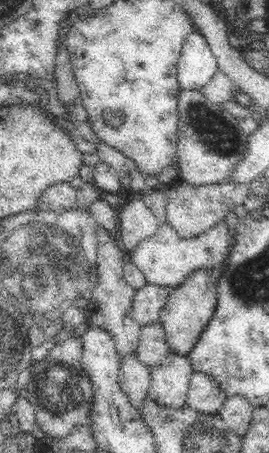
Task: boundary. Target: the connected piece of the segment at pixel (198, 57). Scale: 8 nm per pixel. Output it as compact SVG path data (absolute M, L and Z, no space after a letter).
M193 31L185 39L177 63L176 72L181 89L200 91L218 70L216 57L206 38Z

